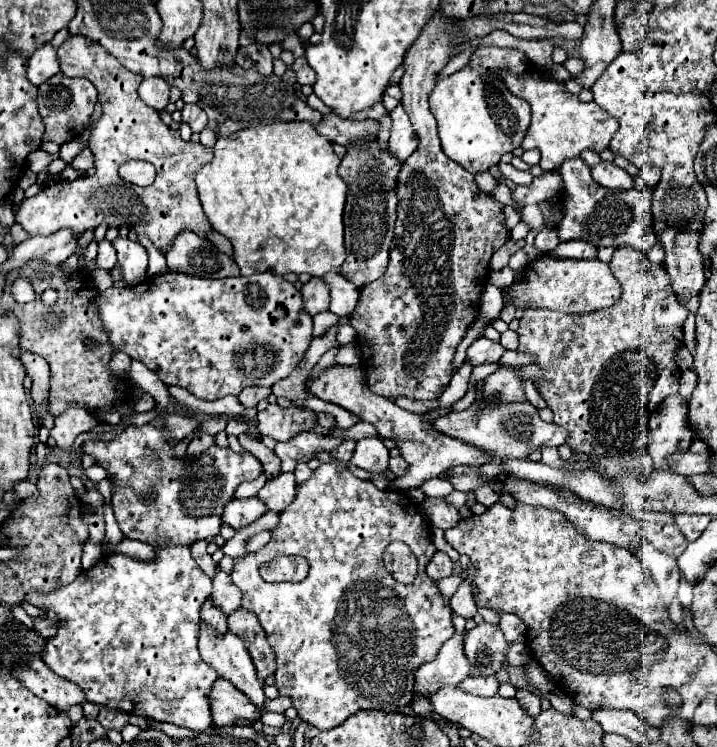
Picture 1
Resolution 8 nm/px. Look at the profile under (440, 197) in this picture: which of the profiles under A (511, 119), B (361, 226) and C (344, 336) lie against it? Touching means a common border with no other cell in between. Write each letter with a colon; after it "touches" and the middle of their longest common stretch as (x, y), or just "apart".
A: touches (439, 136)
B: touches (393, 230)
C: touches (354, 330)

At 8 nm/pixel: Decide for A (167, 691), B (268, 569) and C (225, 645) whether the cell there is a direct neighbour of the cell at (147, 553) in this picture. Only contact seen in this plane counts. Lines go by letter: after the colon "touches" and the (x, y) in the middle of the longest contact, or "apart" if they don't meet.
A: touches (135, 558)
B: apart
C: apart

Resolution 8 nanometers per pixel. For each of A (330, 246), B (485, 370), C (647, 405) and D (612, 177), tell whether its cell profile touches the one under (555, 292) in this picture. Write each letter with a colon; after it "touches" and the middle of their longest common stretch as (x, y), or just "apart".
A: apart
B: apart
C: touches (589, 312)
D: apart

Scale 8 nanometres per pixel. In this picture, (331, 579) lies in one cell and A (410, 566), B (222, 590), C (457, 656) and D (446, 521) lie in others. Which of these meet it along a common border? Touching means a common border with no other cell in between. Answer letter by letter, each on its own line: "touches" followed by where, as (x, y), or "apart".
A: touches (413, 555)
B: touches (238, 588)
C: touches (428, 661)
D: touches (424, 517)

